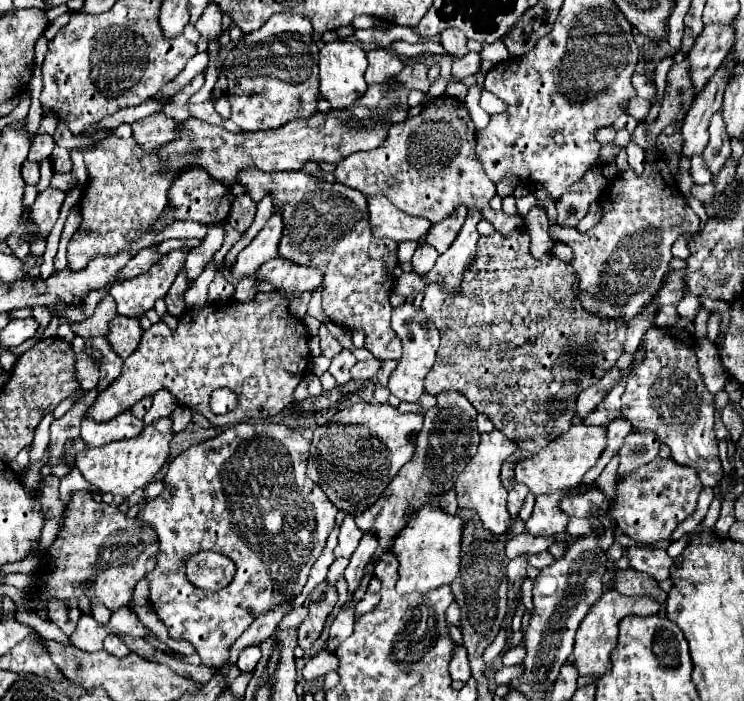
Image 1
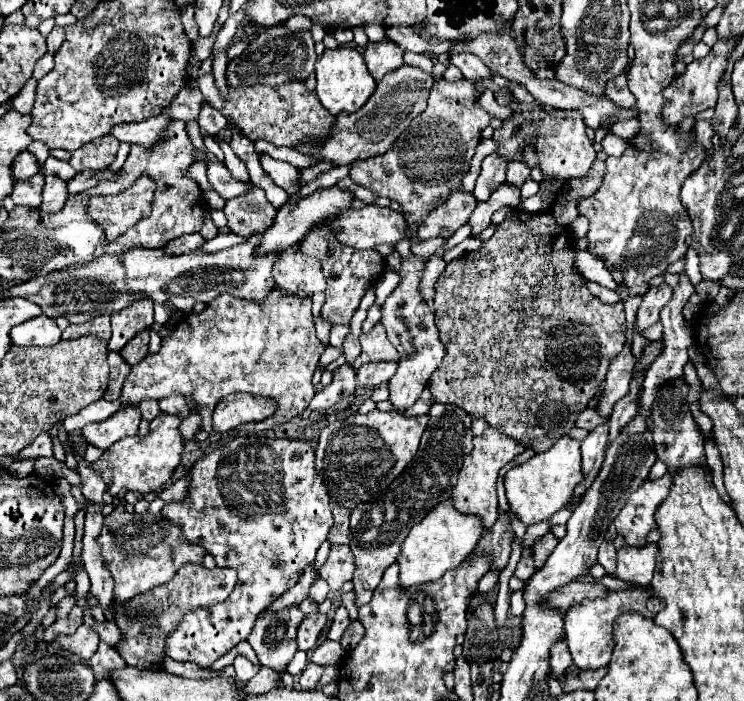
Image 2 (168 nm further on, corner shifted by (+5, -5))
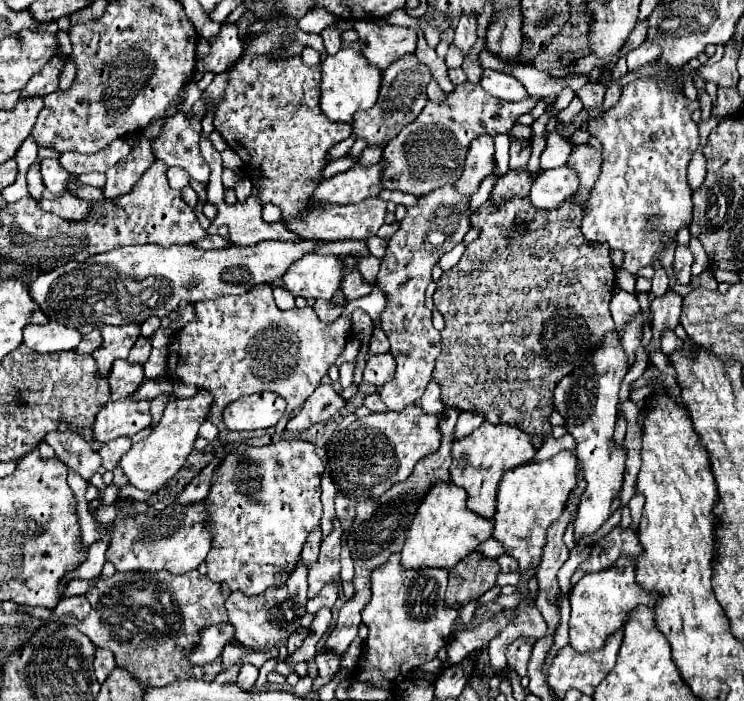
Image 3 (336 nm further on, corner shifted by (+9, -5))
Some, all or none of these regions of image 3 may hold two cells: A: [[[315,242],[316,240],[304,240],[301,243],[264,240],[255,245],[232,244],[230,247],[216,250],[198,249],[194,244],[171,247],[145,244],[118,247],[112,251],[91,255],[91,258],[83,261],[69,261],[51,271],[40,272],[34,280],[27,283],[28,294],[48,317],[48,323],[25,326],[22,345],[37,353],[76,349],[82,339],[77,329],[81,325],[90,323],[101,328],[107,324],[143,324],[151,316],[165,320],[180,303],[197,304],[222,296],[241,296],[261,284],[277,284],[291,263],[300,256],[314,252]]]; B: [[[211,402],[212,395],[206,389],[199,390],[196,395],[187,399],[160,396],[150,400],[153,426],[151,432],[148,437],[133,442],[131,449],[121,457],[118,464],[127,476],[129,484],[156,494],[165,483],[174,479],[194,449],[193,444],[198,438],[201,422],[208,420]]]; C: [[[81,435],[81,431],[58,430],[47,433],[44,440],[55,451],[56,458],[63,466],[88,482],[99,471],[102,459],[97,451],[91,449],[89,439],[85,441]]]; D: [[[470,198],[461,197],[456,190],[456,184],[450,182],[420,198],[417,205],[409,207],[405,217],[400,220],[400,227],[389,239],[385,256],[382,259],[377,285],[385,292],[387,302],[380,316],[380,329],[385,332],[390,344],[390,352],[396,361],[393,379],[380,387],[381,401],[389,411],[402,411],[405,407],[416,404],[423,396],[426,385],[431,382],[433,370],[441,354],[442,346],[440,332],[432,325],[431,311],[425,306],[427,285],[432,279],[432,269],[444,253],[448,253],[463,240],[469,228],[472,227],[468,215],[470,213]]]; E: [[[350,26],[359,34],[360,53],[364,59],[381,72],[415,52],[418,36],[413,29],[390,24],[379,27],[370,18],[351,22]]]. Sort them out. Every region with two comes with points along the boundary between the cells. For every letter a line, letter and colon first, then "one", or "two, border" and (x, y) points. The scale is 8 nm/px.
A: two, border (48, 320), (53, 318), (67, 326), (76, 328)
B: two, border (171, 397), (164, 406), (160, 418), (152, 424)
C: one
D: one
E: one

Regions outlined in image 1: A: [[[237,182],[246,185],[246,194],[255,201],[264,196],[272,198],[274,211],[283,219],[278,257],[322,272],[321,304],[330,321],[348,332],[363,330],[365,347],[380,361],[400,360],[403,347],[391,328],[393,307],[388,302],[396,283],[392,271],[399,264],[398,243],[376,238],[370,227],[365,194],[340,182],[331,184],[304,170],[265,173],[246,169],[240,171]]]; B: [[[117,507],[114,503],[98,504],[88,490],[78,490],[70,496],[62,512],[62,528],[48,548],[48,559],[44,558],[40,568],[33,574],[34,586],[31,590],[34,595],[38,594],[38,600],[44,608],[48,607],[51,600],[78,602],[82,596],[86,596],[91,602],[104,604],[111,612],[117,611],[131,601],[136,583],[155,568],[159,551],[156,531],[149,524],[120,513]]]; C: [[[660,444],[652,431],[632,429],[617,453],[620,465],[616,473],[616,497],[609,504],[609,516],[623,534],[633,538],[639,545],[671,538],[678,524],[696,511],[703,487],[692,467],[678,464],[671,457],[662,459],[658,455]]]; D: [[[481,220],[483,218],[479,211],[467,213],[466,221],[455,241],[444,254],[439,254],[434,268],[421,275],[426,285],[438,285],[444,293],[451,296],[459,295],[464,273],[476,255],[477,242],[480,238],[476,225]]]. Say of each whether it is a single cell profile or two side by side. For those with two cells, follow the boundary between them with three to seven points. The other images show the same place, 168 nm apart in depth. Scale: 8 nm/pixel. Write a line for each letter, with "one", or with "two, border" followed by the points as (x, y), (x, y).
A: one
B: one
C: two, border (658, 456), (656, 455), (633, 472), (616, 477)
D: one

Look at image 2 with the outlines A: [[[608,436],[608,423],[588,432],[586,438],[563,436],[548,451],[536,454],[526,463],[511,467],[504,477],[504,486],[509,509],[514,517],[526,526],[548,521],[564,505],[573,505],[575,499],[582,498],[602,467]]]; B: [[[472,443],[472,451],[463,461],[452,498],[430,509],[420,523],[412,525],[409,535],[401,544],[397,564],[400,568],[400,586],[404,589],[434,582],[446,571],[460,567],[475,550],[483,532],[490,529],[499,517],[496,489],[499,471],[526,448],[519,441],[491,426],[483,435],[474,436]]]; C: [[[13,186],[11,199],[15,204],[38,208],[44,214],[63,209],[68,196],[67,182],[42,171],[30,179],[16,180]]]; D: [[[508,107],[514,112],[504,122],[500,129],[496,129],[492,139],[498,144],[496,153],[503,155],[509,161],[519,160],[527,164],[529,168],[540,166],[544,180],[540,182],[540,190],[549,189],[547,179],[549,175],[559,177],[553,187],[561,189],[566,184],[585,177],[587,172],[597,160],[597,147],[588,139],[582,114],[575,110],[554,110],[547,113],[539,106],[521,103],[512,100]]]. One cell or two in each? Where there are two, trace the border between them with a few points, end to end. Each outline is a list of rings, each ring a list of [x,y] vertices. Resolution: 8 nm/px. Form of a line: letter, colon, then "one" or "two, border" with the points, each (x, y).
A: two, border (580, 439), (579, 449), (582, 478), (573, 490), (569, 503)
B: two, border (452, 498), (453, 505), (460, 512), (478, 516), (482, 520), (485, 529)
C: two, border (44, 172), (41, 194), (42, 202), (38, 208)
D: one

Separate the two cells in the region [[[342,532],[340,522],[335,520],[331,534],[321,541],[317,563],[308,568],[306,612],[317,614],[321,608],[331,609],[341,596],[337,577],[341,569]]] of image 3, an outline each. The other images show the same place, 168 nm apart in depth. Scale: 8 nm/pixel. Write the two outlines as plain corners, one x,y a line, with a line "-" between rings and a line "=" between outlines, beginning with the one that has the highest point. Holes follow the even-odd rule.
335,520
331,534
322,539
317,563
308,568
308,598
317,596
324,585
337,582
342,532
340,522
=
333,582
328,585
324,585
317,596
308,598
306,602
306,612
311,614
317,614
321,608
331,609
341,596
339,583

